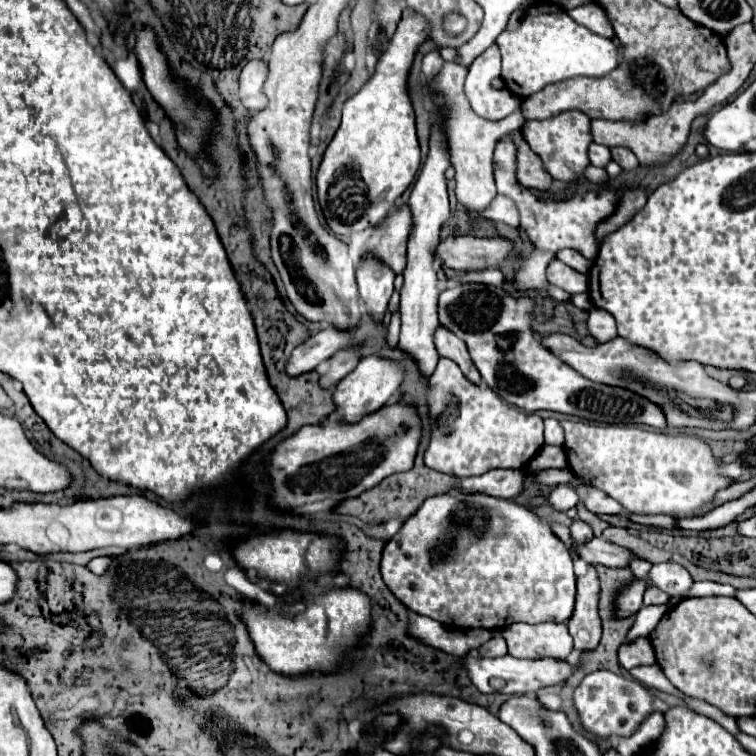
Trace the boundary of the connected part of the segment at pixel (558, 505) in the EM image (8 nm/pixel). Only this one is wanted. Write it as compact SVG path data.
M560 484L554 486L548 494L548 504L558 510L558 512L568 512L570 508L574 508L578 504L578 490L570 484Z

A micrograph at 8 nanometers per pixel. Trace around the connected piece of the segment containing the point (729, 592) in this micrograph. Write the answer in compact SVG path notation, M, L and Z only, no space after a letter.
M694 582L688 590L688 598L704 598L706 596L734 596L734 588L716 582Z

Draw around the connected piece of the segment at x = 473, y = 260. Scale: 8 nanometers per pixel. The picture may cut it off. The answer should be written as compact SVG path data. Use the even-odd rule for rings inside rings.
M464 234L448 236L434 250L434 256L442 262L442 266L468 272L498 266L512 252L512 242L504 238L478 238Z

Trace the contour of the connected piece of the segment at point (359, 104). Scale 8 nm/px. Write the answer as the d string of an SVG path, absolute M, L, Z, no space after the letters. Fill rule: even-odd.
M404 10L404 16L388 42L388 50L380 56L372 78L364 84L364 88L344 102L342 108L342 124L328 144L322 164L316 174L316 188L318 188L318 202L324 210L326 224L330 232L338 236L350 236L354 232L362 232L366 228L376 226L380 220L388 216L394 208L396 200L406 192L406 188L414 182L414 176L420 168L420 146L416 138L416 124L414 124L414 110L406 92L406 78L414 60L418 46L426 40L428 26L426 18L420 18L416 12Z

